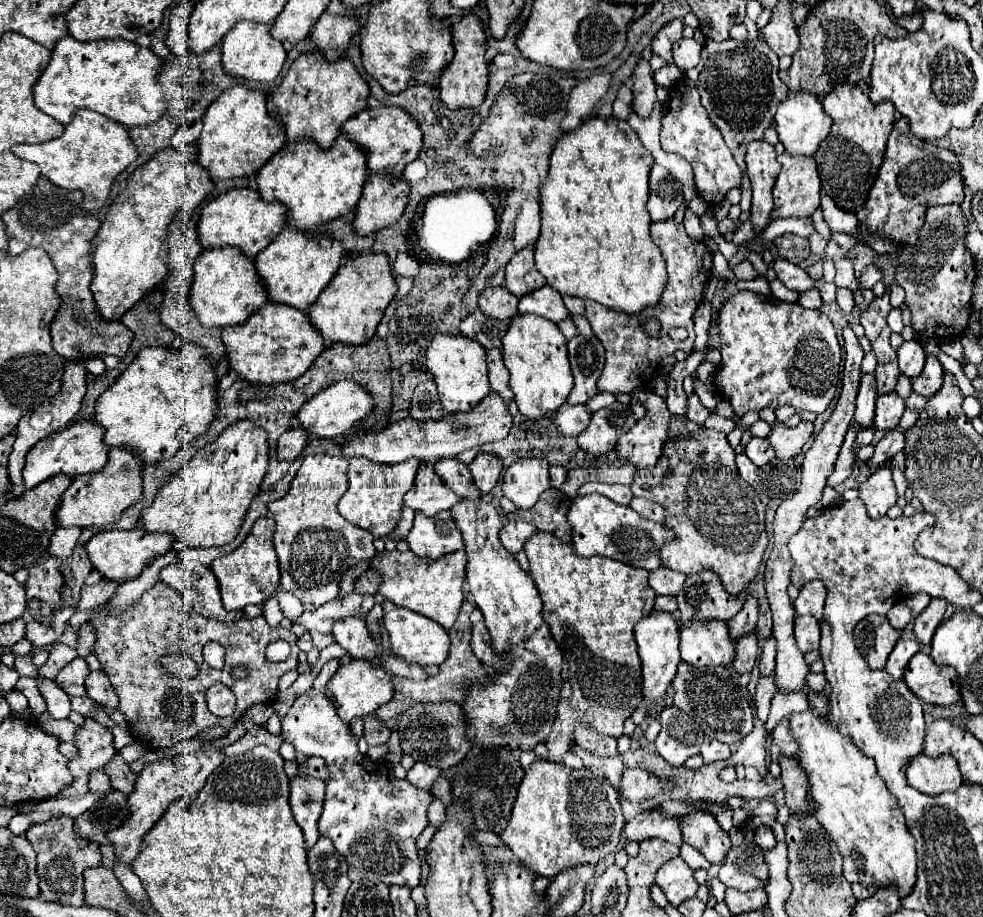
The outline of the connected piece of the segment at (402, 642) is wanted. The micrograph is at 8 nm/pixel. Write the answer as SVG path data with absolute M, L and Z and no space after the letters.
M384 601L382 609L384 609L382 623L390 635L390 649L396 657L404 659L410 665L420 665L420 667L444 663L444 659L448 655L448 647L450 647L446 629L442 629L438 623L426 619L424 615L418 615L410 609L402 609L390 601Z

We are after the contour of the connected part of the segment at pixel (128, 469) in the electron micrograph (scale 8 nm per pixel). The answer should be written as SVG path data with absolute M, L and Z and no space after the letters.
M110 449L108 453L108 463L102 471L90 473L90 475L80 475L72 479L72 485L64 491L58 509L54 513L56 527L112 527L118 523L120 515L124 509L128 509L132 503L136 503L142 497L142 463L126 451L126 449Z

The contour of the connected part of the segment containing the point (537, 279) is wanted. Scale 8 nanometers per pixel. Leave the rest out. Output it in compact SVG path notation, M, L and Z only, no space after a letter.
M528 245L516 251L516 255L506 265L504 287L510 289L514 295L522 297L534 289L540 289L544 283L546 279L534 267L534 249Z

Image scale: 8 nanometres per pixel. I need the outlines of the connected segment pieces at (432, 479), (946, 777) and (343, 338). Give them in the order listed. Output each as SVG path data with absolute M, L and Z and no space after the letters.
M422 465L418 469L414 487L404 495L404 503L424 515L436 515L438 511L452 509L458 501L460 497L442 485L440 475L430 465Z
M916 755L906 769L906 779L908 785L926 795L956 791L962 785L958 765L950 755L940 755L940 757Z
M368 253L346 259L346 263L336 271L328 287L320 293L316 303L306 311L314 329L330 343L344 345L364 345L368 343L384 315L384 309L396 295L396 281L390 273L390 263L384 253Z

